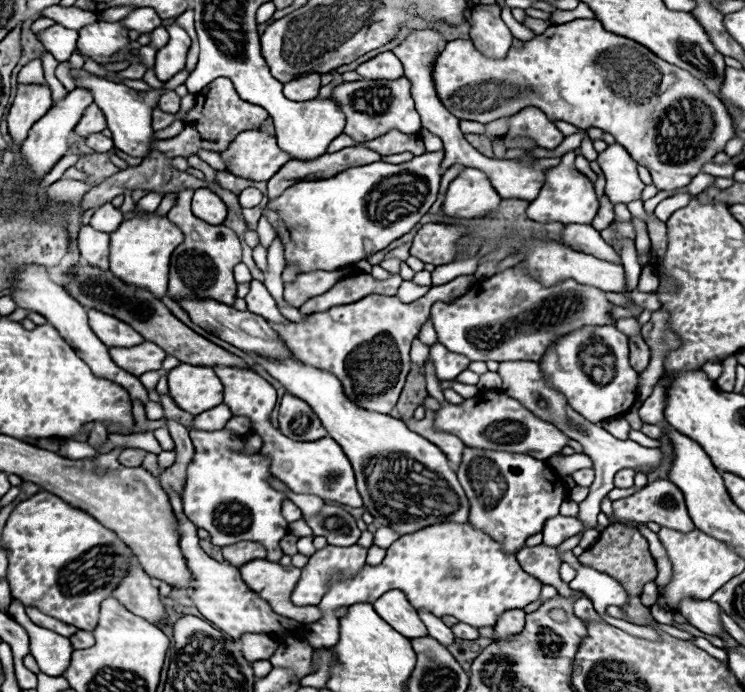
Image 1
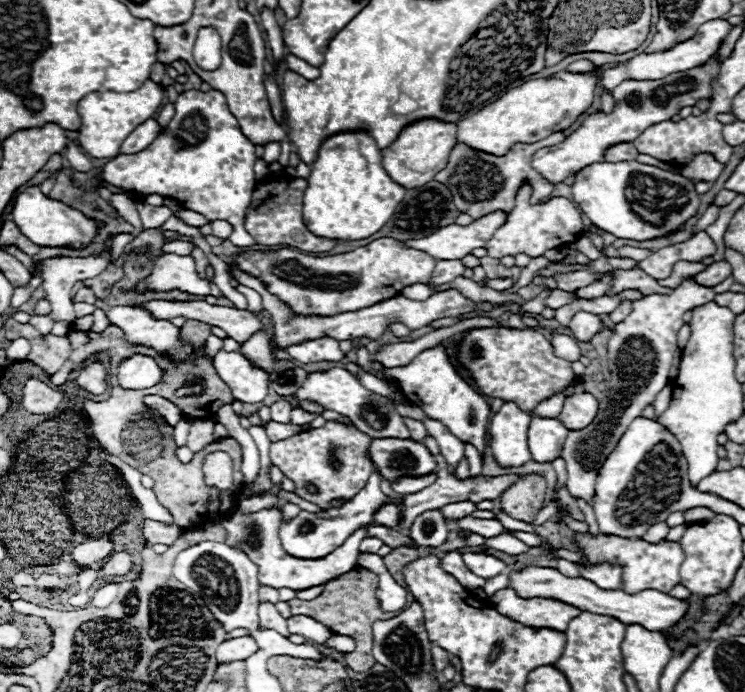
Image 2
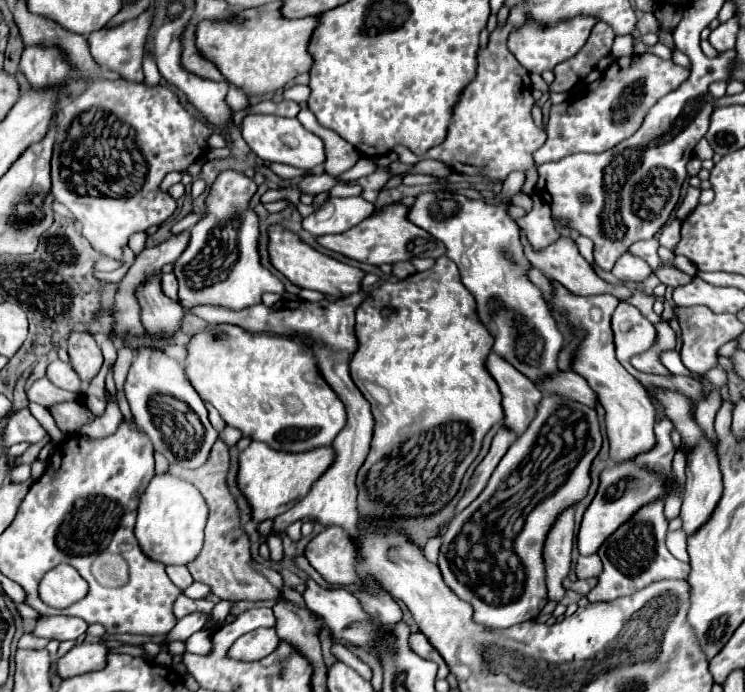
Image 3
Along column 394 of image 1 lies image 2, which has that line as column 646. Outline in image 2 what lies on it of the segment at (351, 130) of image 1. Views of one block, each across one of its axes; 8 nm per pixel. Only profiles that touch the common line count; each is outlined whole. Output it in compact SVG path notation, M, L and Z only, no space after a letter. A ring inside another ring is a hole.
M714 54L706 64L698 66L694 70L684 70L682 74L670 74L670 76L654 80L654 82L626 80L626 82L618 84L612 90L612 96L616 100L614 112L612 114L598 112L598 114L588 116L584 120L584 124L574 134L570 134L564 142L538 150L532 158L534 170L538 170L548 182L558 184L558 182L564 182L568 176L574 176L576 172L580 172L586 166L590 166L594 162L602 162L608 146L614 146L620 142L632 142L646 128L658 124L658 122L666 122L672 116L676 116L684 106L694 106L702 98L710 100L712 98L712 80L718 76L718 70L720 70L720 64L718 64L718 56Z

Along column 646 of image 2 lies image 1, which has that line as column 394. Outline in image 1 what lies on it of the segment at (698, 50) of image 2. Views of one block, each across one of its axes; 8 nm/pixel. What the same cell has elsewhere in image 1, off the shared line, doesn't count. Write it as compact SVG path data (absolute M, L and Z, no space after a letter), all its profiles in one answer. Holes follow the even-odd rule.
M382 52L372 60L360 64L356 72L366 80L396 80L404 76L400 60L392 52Z

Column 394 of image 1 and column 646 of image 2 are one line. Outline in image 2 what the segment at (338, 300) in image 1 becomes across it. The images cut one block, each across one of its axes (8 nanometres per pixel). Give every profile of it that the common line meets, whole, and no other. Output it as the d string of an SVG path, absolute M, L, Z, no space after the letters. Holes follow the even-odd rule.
M636 268L636 270L612 270L612 272L616 274L616 280L614 280L614 288L608 294L618 294L618 292L628 290L628 288L636 288L644 294L654 294L654 292L670 294L670 288L660 286L654 278L650 278L640 268Z

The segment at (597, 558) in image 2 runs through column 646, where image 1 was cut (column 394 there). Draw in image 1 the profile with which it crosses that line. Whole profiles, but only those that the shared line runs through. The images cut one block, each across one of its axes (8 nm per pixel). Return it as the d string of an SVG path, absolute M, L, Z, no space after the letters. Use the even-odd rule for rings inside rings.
M442 522L436 526L426 526L424 530L404 534L386 550L386 558L378 566L364 566L360 572L356 572L352 578L344 576L332 576L328 582L328 594L324 594L322 602L318 604L324 612L324 618L314 624L306 624L306 640L314 648L322 646L334 646L338 642L338 618L334 618L334 610L340 606L352 606L360 602L376 602L382 594L388 590L402 590L412 606L416 610L430 610L436 616L454 616L464 624L470 624L474 628L494 626L498 618L506 610L524 608L540 597L542 583L530 574L526 574L520 564L516 562L514 554L506 554L498 542L494 542L488 534L482 534L476 530L470 522L456 524L456 522Z

